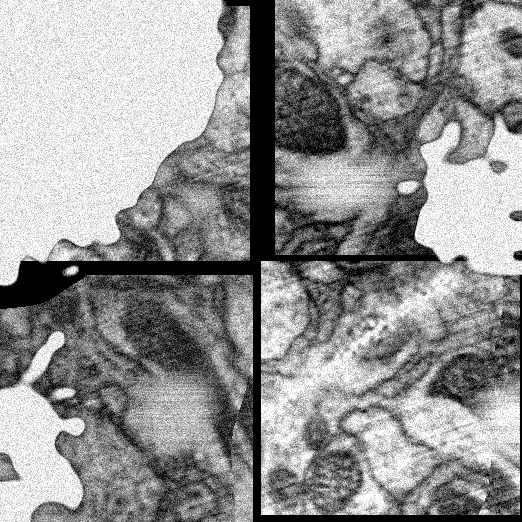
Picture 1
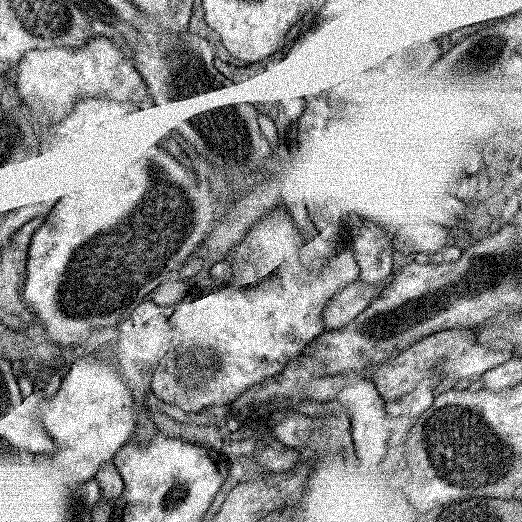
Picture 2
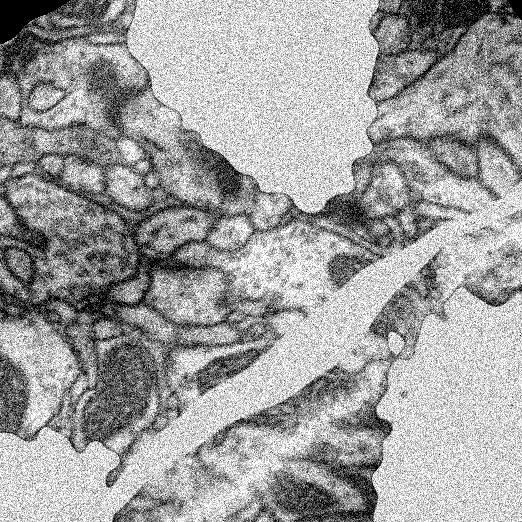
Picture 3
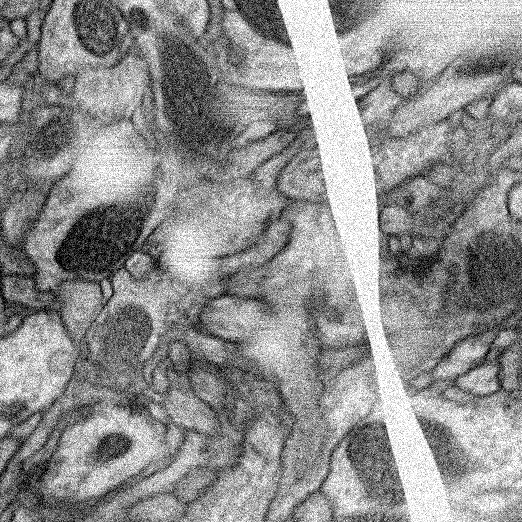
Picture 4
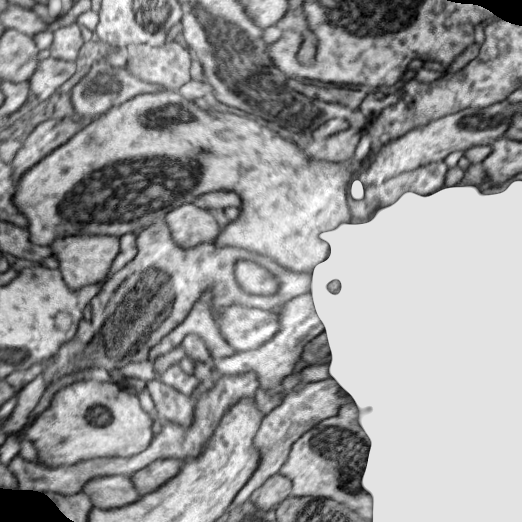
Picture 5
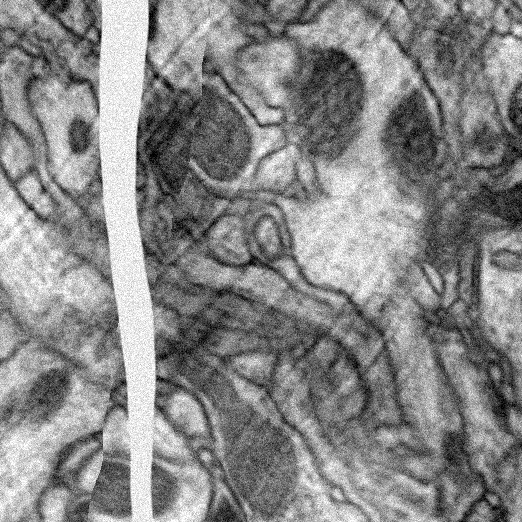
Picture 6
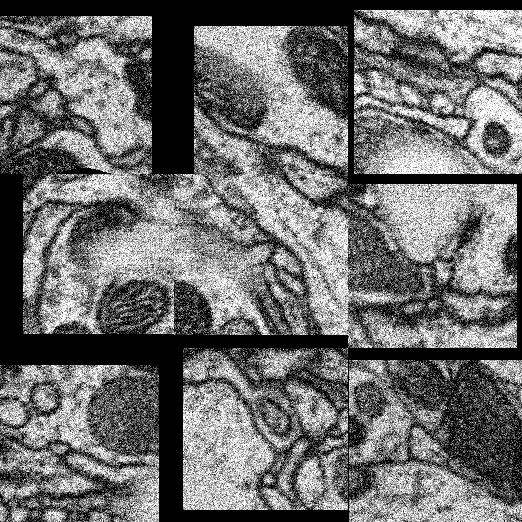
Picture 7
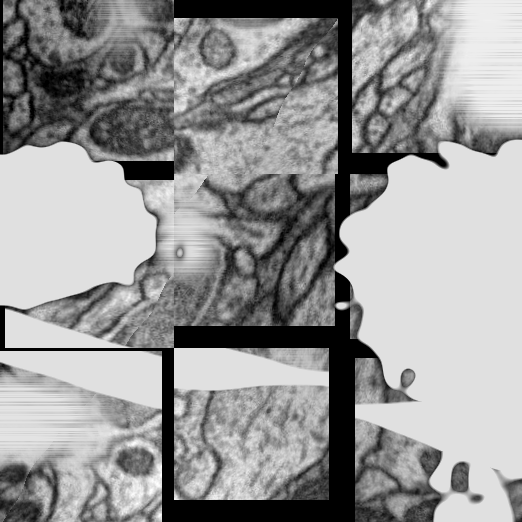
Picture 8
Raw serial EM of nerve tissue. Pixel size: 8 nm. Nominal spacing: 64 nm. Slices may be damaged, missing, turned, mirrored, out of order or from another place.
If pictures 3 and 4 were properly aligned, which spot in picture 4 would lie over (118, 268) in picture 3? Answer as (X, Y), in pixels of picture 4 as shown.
(295, 177)

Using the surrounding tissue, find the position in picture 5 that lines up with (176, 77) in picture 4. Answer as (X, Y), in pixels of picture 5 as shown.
(235, 69)

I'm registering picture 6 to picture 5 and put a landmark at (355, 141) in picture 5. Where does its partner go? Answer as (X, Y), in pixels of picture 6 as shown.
(423, 300)

